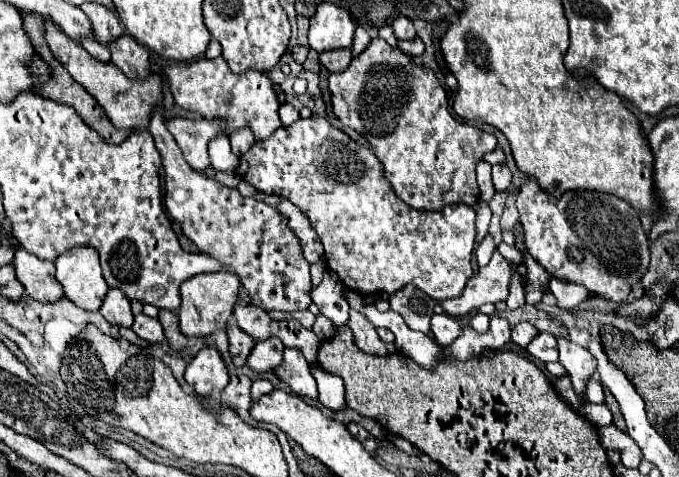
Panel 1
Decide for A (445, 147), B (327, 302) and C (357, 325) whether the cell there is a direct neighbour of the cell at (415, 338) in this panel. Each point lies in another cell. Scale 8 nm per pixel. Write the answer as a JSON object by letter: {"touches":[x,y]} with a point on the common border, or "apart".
{"A":"apart","B":{"touches":[346,299]},"C":{"touches":[365,316]}}

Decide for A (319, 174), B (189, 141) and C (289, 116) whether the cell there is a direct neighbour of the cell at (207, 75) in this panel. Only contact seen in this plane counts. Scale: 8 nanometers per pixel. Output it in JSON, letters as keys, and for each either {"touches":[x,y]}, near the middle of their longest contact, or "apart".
{"A":{"touches":[272,133]},"B":{"touches":[207,119]},"C":{"touches":[280,116]}}

